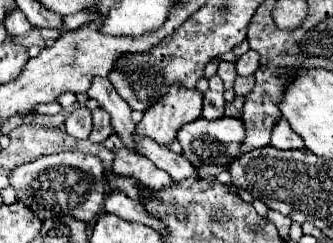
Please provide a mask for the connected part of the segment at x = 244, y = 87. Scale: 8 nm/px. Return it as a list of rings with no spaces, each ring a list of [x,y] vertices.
[[[237,76],[237,80],[235,80],[235,94],[237,96],[247,96],[251,90],[253,90],[253,86],[255,86],[255,78],[253,76]]]

